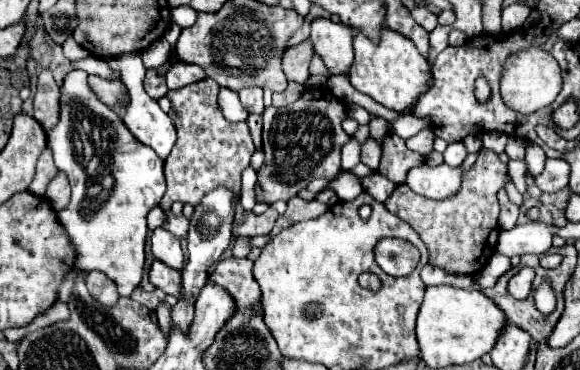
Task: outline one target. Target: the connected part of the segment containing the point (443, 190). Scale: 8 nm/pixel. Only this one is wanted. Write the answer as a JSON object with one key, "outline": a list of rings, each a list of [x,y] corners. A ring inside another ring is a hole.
{"outline":[[[475,153],[467,155],[461,167],[449,167],[445,163],[439,167],[429,167],[423,163],[407,173],[405,185],[409,185],[415,193],[425,195],[429,199],[453,197],[461,187],[463,173],[469,169],[469,165],[473,165],[473,161],[475,161]]]}

